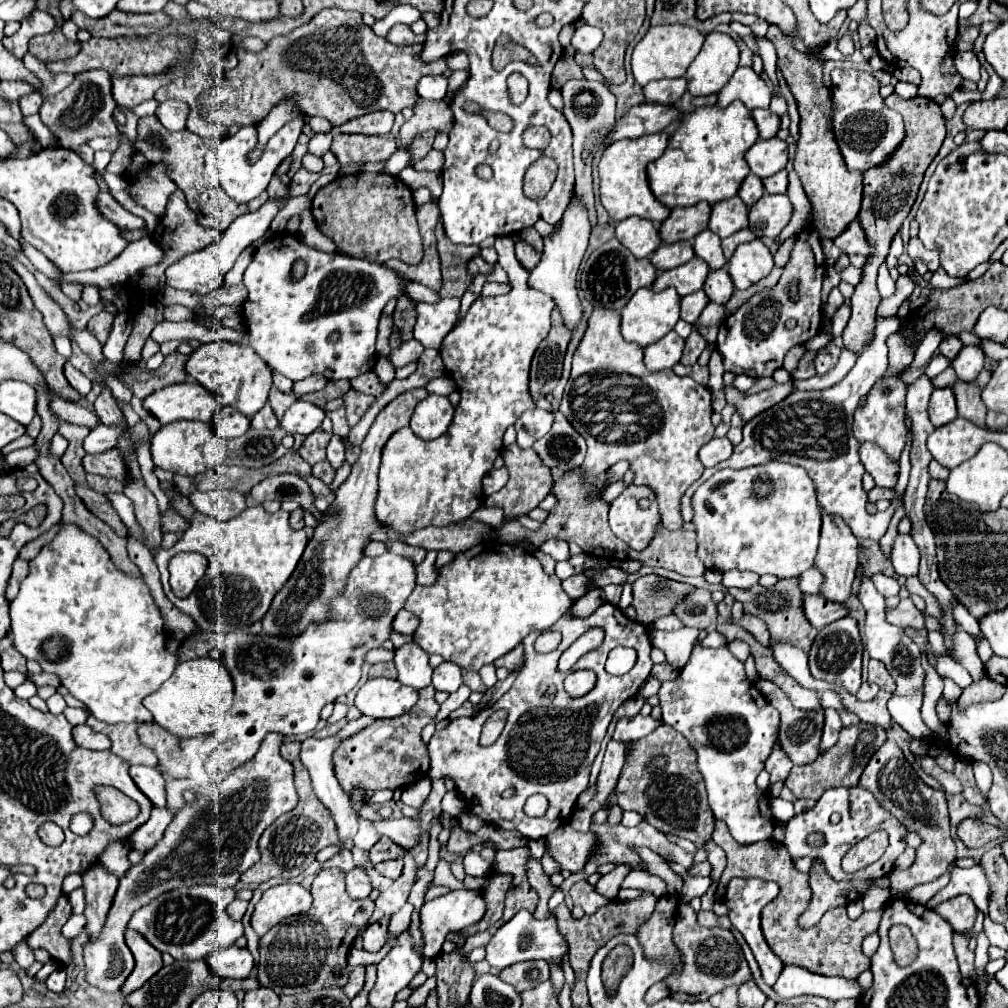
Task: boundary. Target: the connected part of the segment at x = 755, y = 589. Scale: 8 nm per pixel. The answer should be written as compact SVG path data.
M798 578L792 580L780 580L776 586L772 588L764 588L764 586L752 586L748 590L740 590L740 588L728 588L728 592L734 596L734 600L744 604L744 612L754 614L758 618L762 618L772 634L772 640L784 640L804 652L810 650L818 630L812 628L808 624L808 620L804 620L804 612L802 612L802 592L798 588Z

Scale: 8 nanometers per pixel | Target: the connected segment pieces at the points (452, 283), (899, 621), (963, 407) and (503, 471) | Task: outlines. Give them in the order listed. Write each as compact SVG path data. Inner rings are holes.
M436 226L436 238L438 238L438 252L441 261L442 290L438 292L442 298L462 298L462 294L472 284L474 276L468 272L468 262L474 256L480 256L478 246L456 246L444 236L444 228Z
M910 598L900 600L898 608L886 610L886 620L896 626L914 626L914 628L924 628L926 624L926 614L920 612Z
M982 370L982 374L974 382L956 382L954 384L954 394L956 394L956 404L958 404L958 416L974 422L976 426L986 426L986 406L980 398L984 386L988 384L992 372Z
M505 466L493 468L482 480L483 495L489 496L499 491L508 481L508 471Z

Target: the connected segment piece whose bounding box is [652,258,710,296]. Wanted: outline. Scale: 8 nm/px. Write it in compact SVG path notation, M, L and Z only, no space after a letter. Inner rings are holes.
M692 258L690 262L686 262L684 266L678 266L674 270L666 270L666 272L660 272L652 284L652 290L654 292L660 292L668 286L674 286L678 290L680 296L686 296L692 292L698 292L702 290L704 286L704 280L708 276L708 264L704 264L704 260L700 258Z

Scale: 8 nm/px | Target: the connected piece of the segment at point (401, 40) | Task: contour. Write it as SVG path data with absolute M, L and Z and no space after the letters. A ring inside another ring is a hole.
M404 24L394 25L386 36L386 39L393 44L416 44L416 42L424 42L426 34L414 34L410 30L410 26Z

